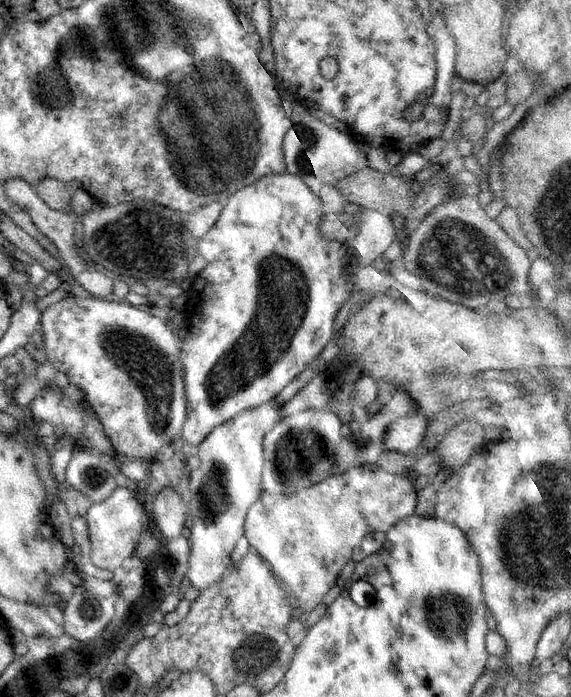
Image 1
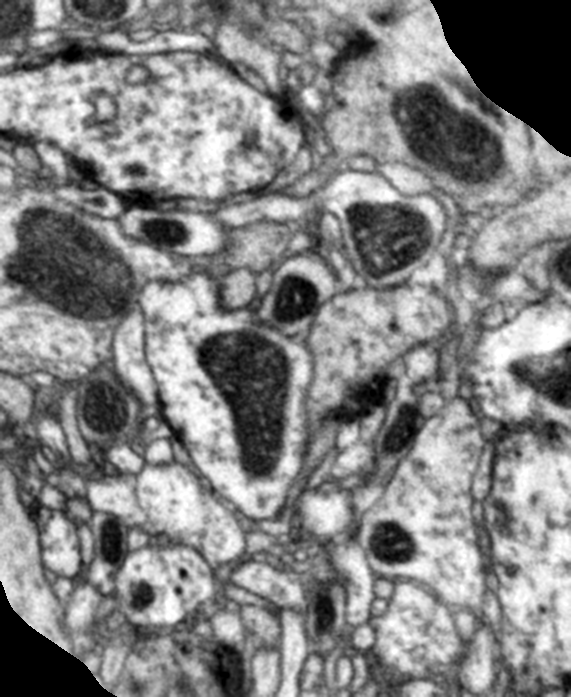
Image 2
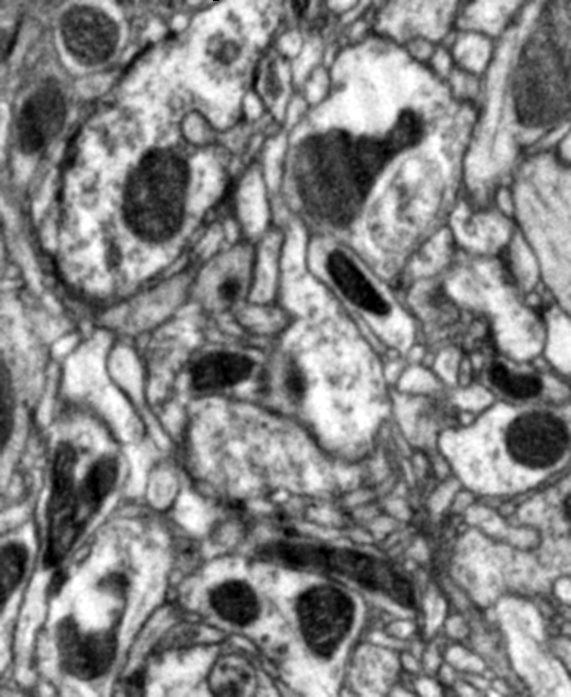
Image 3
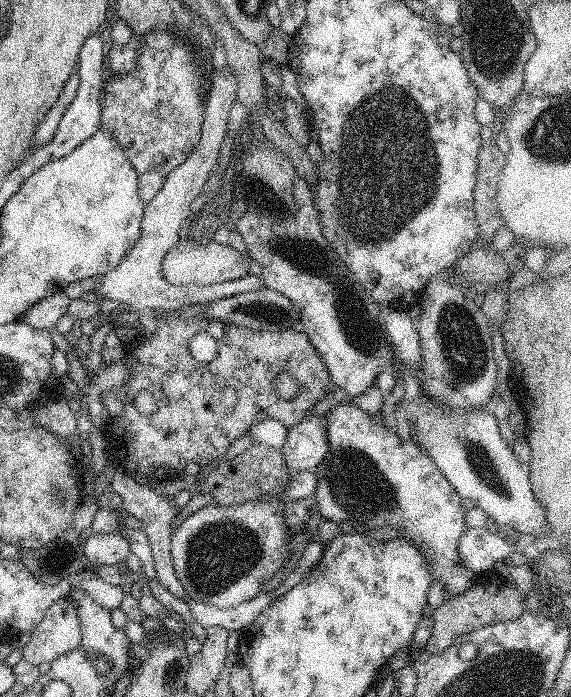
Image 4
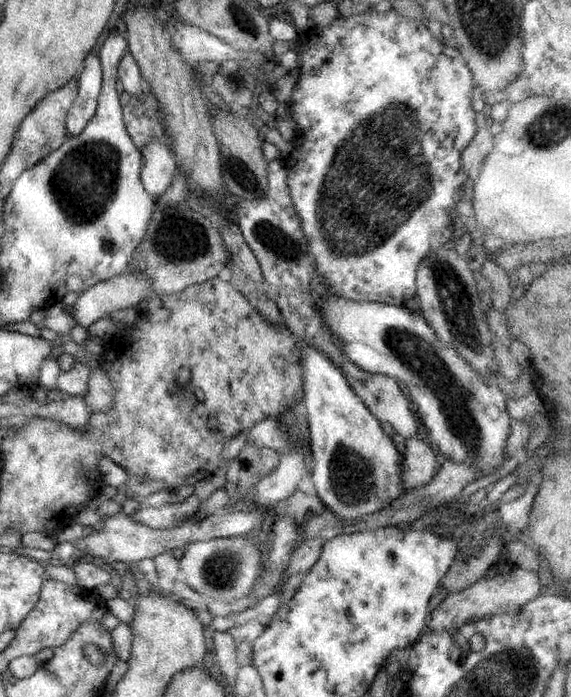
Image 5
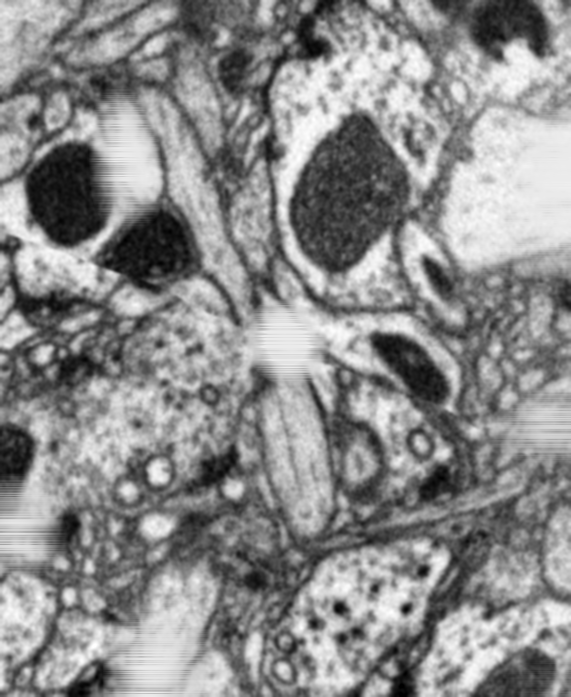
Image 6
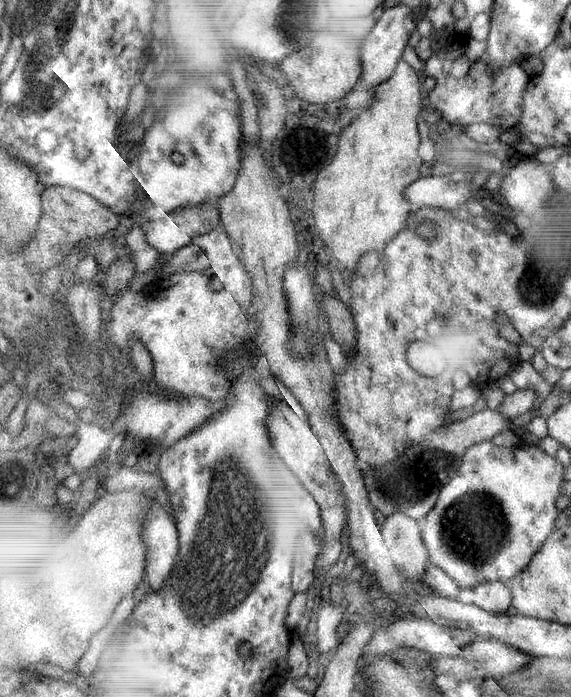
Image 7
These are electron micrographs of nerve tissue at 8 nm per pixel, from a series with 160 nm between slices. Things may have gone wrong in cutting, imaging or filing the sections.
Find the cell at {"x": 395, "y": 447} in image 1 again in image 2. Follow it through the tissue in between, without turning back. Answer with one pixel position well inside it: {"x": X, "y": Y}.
{"x": 421, "y": 364}

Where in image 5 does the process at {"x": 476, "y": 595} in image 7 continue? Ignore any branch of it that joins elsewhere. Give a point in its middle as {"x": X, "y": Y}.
{"x": 89, "y": 85}

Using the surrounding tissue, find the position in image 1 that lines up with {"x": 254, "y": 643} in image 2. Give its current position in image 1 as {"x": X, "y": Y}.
{"x": 104, "y": 525}

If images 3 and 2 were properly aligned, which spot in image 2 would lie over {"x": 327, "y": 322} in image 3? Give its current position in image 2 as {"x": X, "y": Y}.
{"x": 172, "y": 367}

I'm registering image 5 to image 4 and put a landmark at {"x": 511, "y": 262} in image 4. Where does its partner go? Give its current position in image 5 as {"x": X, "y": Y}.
{"x": 511, "y": 249}

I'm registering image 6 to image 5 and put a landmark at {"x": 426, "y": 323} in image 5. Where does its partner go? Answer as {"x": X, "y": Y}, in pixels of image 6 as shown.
{"x": 417, "y": 328}

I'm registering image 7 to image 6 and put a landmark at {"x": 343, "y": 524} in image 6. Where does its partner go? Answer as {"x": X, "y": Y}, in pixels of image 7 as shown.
{"x": 216, "y": 230}

